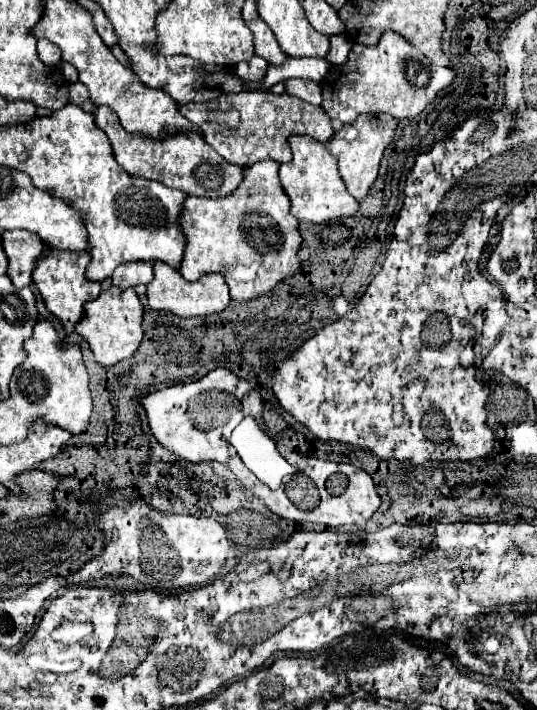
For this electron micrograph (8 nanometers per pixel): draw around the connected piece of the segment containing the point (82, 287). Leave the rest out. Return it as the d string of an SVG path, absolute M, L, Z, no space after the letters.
M46 247L44 255L36 261L36 269L32 273L34 285L38 287L48 311L62 321L68 333L74 331L74 325L84 315L84 303L90 299L96 299L100 295L100 283L92 283L84 277L86 265L90 263L90 253L74 253L74 251L60 251Z

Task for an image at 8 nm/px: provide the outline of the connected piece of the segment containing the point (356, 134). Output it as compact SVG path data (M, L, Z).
M374 117L374 123L368 119L368 125L360 125L360 131L354 125L342 125L342 129L336 131L334 137L326 143L328 151L332 155L336 155L336 159L338 159L340 177L352 197L362 199L370 191L374 179L378 177L378 165L384 155L384 149L388 147L388 143L394 137L394 129L396 129L394 117L388 117L388 121Z

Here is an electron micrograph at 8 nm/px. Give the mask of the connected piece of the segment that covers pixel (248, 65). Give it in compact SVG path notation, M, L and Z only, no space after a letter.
M254 55L250 61L240 61L236 65L234 73L244 81L260 81L264 77L266 69L268 69L268 63L262 57Z

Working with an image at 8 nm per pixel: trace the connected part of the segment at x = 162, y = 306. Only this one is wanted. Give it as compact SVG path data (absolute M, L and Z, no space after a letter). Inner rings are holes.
M162 261L154 263L154 279L148 283L148 305L158 311L170 311L178 317L206 317L220 313L230 303L230 293L224 277L220 273L204 273L198 281L184 281L184 277L170 265Z

